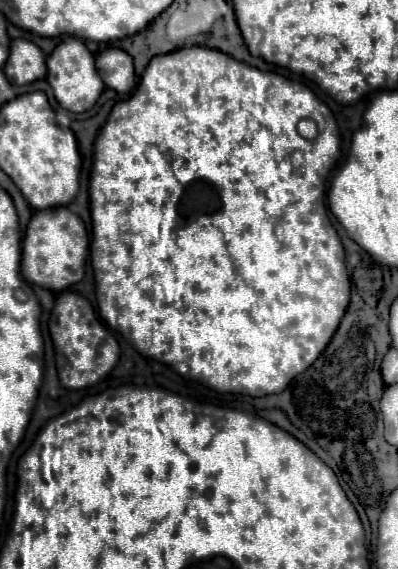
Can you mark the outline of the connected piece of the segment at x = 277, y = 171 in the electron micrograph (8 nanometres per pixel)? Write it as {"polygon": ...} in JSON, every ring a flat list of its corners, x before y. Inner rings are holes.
{"polygon":[[203,46,155,56,145,68,135,94,129,100,115,104,95,142,95,162,89,188,93,220,91,266,97,282,97,308,103,322,111,330,119,332,144,357,163,362,183,378,197,380,215,392,249,396,283,392,297,374,307,370,307,366,319,358,349,306,351,284,345,270,345,250,325,208,325,184,337,156,337,122,331,110,305,84,275,72,261,72,259,68,243,64,219,50],[301,118,317,122,319,136,315,140,305,140,297,134,297,122]]}

